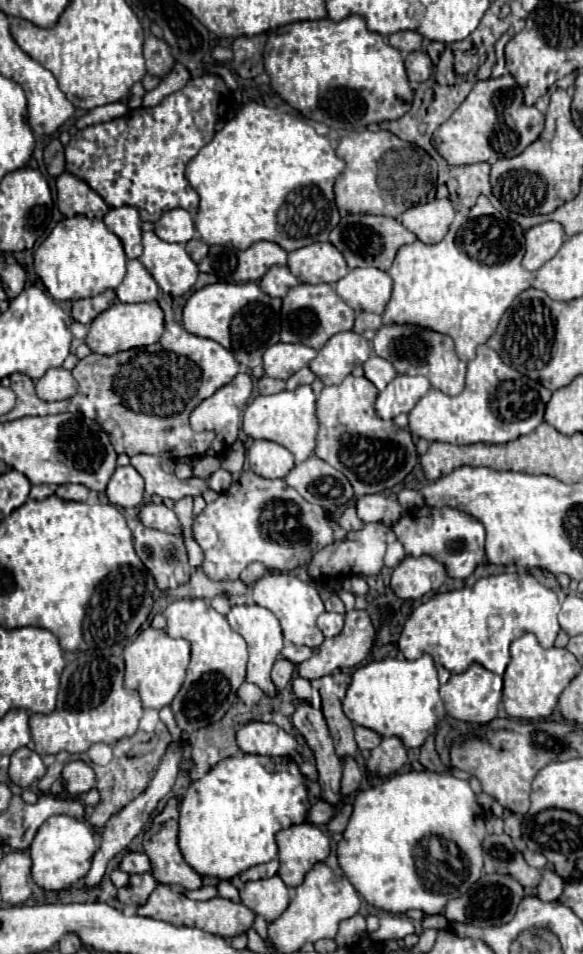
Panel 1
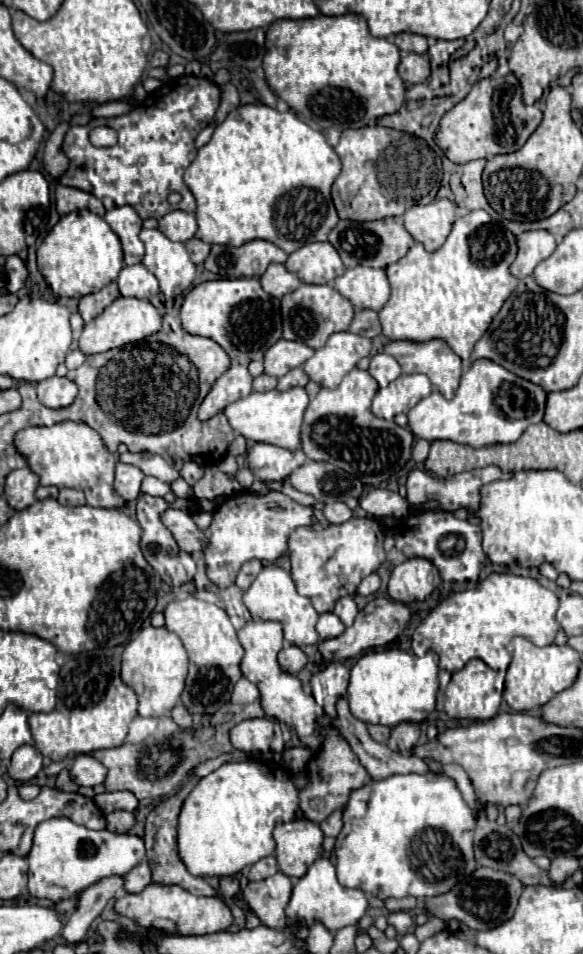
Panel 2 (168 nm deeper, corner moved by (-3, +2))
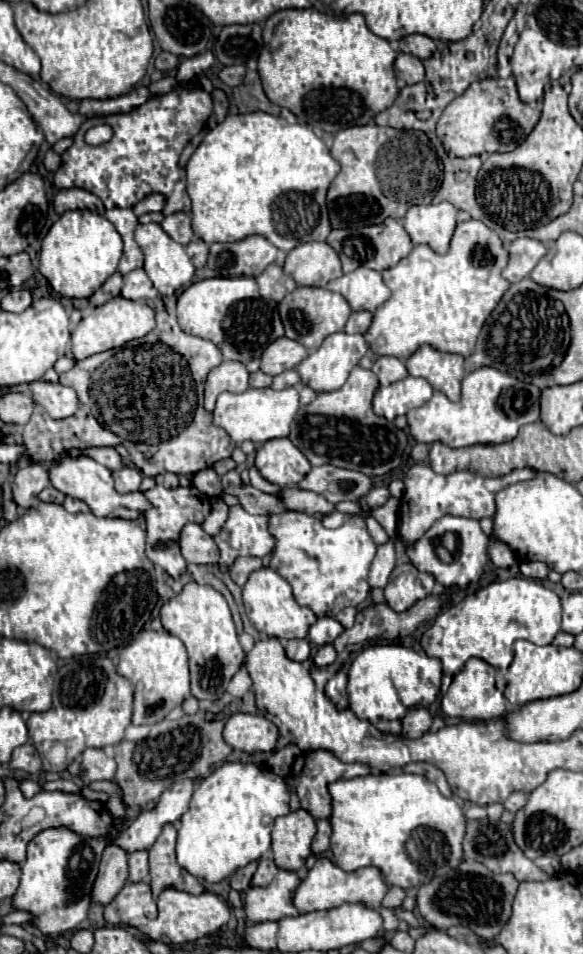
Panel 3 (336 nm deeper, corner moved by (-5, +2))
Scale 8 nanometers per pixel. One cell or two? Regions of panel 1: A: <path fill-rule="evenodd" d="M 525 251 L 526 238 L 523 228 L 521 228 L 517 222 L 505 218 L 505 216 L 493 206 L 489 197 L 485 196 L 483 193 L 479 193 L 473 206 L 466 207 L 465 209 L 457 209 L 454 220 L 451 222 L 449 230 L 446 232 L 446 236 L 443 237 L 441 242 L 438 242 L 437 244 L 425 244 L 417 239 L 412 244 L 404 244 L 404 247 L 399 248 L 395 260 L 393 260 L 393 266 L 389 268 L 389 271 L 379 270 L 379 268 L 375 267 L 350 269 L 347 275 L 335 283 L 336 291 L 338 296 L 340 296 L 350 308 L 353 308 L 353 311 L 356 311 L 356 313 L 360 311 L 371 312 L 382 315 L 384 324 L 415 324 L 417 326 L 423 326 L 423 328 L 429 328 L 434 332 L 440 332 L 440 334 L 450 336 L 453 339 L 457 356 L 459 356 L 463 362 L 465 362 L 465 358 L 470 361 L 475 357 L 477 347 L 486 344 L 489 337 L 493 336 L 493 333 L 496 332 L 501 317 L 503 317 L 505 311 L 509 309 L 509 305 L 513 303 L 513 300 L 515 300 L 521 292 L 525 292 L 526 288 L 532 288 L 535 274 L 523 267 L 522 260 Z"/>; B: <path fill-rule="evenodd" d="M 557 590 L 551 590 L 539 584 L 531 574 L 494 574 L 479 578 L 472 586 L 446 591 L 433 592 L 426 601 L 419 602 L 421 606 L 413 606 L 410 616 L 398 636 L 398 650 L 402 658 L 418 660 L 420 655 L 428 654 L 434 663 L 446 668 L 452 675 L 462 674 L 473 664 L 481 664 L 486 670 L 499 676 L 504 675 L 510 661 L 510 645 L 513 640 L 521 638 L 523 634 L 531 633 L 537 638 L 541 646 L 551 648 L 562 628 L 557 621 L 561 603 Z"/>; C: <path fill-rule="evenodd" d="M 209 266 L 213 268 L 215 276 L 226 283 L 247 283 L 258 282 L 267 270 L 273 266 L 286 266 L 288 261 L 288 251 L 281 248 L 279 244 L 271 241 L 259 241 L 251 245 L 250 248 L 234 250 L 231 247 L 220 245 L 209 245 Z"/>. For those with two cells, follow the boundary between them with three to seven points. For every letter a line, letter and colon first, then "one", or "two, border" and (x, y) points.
A: two, border (388, 271), (392, 285), (390, 296), (382, 314)
B: one
C: one

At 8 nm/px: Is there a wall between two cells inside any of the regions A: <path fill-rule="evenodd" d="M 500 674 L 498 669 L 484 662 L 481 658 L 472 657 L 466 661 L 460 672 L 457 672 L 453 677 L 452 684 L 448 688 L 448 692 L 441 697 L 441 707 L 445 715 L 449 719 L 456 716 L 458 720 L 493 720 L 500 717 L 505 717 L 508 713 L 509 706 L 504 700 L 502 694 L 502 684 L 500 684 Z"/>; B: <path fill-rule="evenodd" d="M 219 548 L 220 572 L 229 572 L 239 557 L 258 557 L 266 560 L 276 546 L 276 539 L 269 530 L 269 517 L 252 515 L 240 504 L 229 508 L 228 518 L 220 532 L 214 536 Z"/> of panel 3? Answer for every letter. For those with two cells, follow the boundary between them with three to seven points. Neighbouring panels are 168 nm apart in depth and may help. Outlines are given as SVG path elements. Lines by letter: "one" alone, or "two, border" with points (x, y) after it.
A: one
B: one

